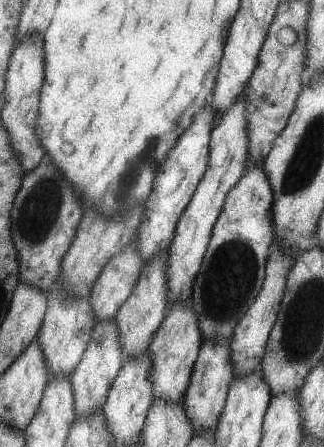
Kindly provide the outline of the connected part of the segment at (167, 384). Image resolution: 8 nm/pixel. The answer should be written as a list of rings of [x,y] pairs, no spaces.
[[[190,294],[188,299],[168,306],[159,328],[155,330],[147,346],[147,356],[151,360],[149,372],[152,383],[151,393],[154,399],[165,399],[171,403],[183,400],[201,342],[202,336],[197,325],[197,316],[193,311]]]

